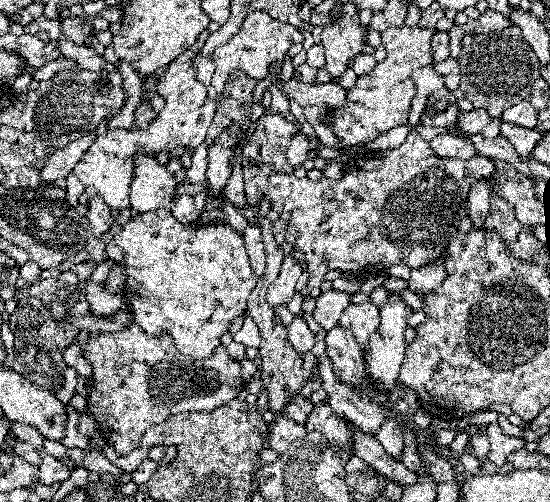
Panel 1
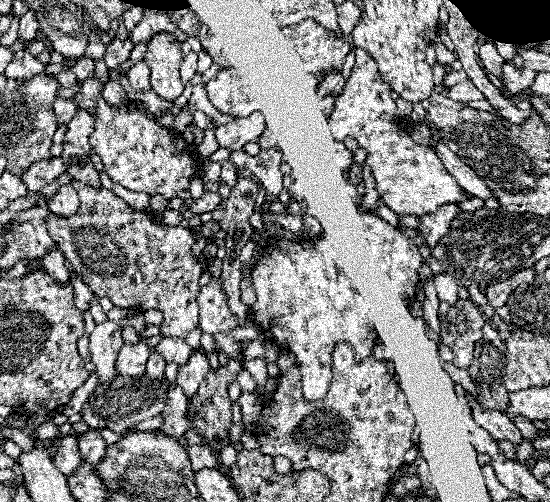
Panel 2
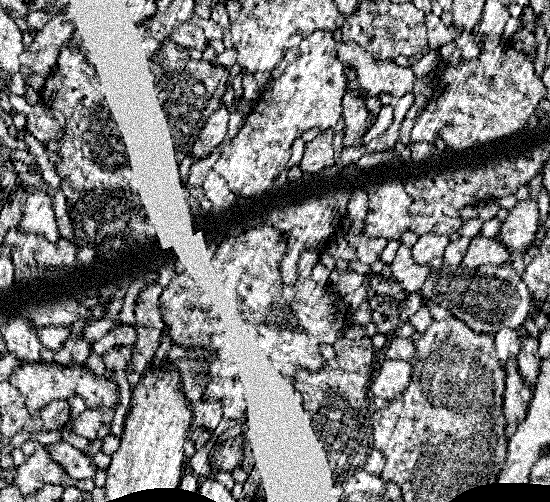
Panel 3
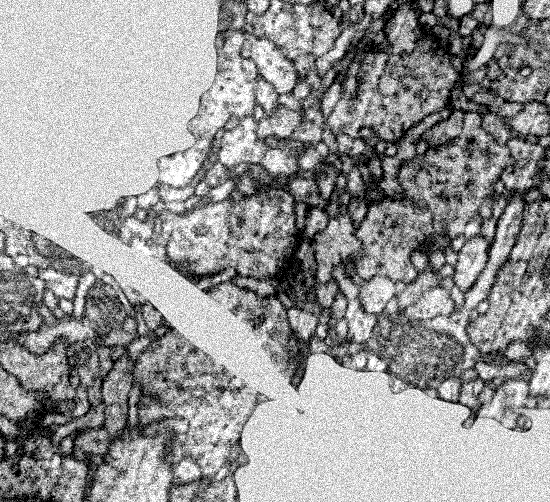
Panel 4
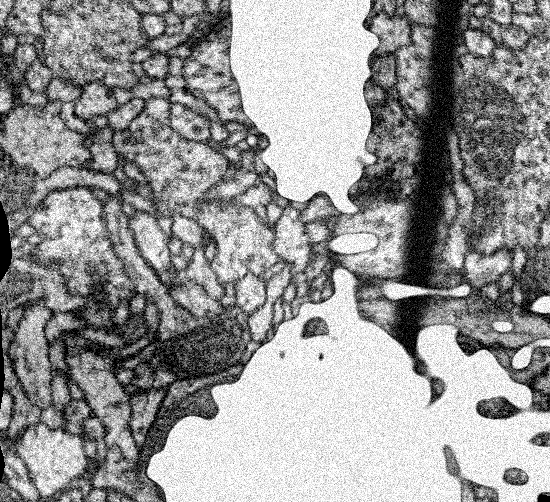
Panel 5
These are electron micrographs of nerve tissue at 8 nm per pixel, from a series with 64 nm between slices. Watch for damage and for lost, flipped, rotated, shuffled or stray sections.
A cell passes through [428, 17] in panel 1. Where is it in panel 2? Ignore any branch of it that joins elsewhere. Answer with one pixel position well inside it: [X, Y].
[82, 70]

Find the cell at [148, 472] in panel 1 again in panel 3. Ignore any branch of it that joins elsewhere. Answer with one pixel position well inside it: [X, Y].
[210, 414]

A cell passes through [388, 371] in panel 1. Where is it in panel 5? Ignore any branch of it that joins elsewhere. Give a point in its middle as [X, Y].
[151, 243]

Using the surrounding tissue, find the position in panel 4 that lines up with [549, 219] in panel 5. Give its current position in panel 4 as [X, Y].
[2, 252]

